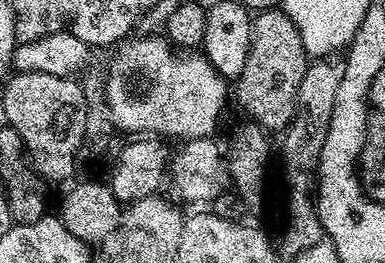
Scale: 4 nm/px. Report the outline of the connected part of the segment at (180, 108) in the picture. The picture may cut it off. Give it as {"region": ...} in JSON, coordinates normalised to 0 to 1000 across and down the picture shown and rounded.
{"region":[[[413,129],[330,141],[294,194],[296,224],[275,281],[286,449],[309,498],[340,494],[348,517],[387,502],[442,532],[543,525],[558,506],[566,445],[587,403],[590,300],[535,224],[532,202],[465,183],[439,141]]]}

